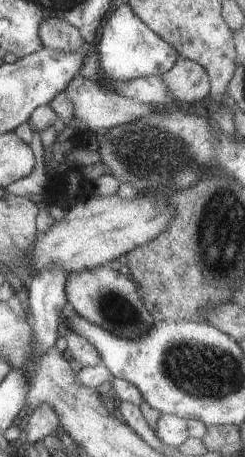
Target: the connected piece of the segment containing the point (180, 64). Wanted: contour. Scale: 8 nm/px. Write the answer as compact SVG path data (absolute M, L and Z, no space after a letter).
M179 58L173 67L160 75L175 105L203 101L210 95L210 79L202 65Z

